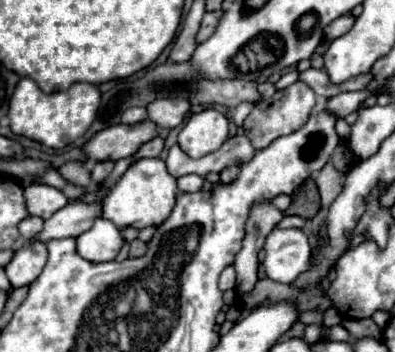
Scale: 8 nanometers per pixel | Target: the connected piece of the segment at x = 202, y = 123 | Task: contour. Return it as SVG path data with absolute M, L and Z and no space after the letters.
M215 108L191 116L191 120L179 132L179 146L183 152L191 158L201 158L219 150L219 146L229 138L229 128L221 128L225 126L223 120L225 116Z

